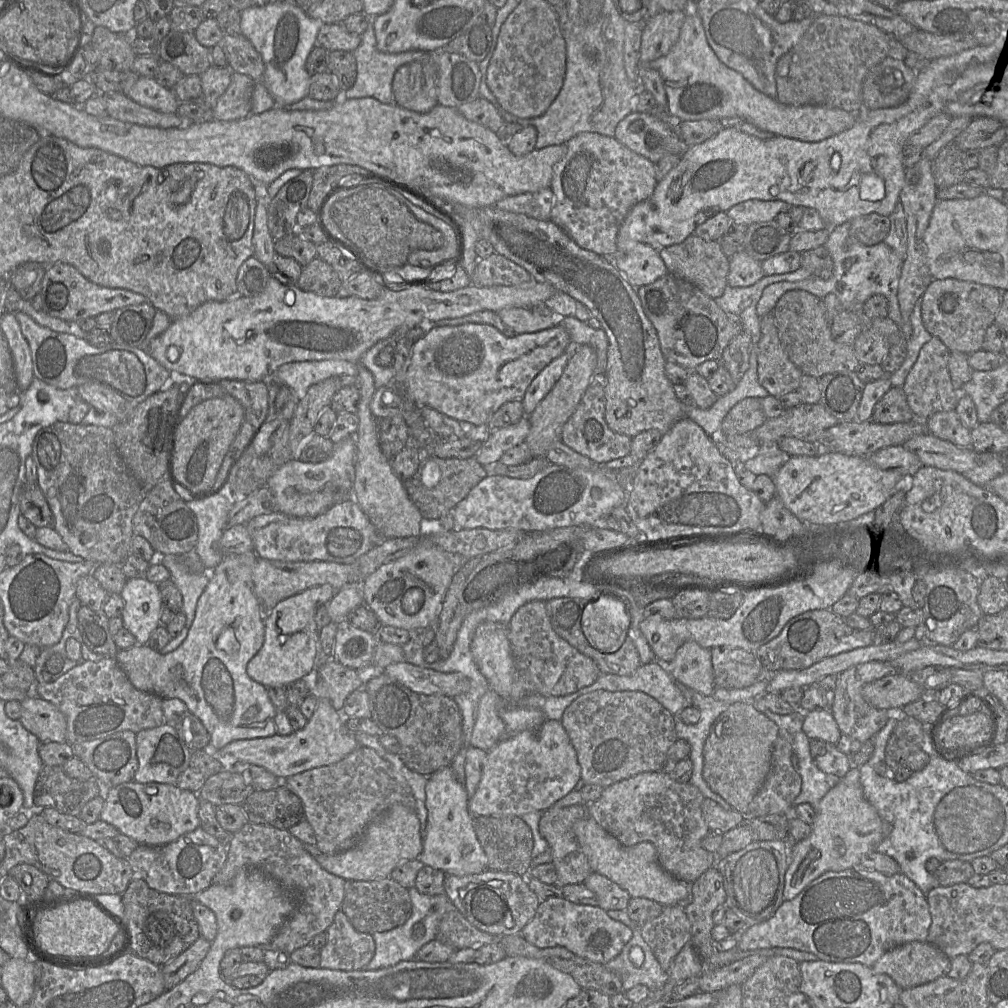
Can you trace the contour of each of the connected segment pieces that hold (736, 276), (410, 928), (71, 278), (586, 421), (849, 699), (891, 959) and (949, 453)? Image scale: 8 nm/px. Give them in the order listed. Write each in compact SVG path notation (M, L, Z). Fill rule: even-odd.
M743 249L738 250L729 259L727 285L731 287L748 287L764 276L761 262L751 257Z
M415 887L408 889L408 891L412 902L411 916L401 926L371 934L375 942L375 954L362 970L378 970L394 966L401 961L415 959L418 950L436 938L438 926L444 914L456 909L445 893L434 896L425 895Z
M52 264L45 271L41 288L42 312L64 321L77 322L87 317L96 317L103 312L112 312L130 305L147 301L142 294L123 288L109 288L85 278L70 264Z
M594 373L591 381L578 403L574 413L563 425L560 440L574 451L588 457L596 464L605 464L611 460L624 457L630 453L629 436L611 430L605 420L605 373Z
M870 661L852 666L838 675L836 687L833 691L831 713L841 734L848 735L864 743L872 739L886 725L889 712L868 704L861 694L861 689L865 684L893 672L895 670L889 662Z
M912 941L885 952L872 966L874 973L887 974L901 988L911 988L947 975L951 959L928 941Z
M930 433L914 436L902 446L917 455L923 466L952 470L960 474L978 466L978 453L972 447L959 447Z

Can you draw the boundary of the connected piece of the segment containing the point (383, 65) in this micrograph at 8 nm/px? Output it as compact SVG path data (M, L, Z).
M369 17L369 25L366 31L361 35L361 43L352 53L356 60L355 83L348 90L339 91L335 101L372 97L384 104L394 104L392 81L397 69L411 62L427 62L431 58L431 53L425 51L385 53L378 50L373 27L373 17Z

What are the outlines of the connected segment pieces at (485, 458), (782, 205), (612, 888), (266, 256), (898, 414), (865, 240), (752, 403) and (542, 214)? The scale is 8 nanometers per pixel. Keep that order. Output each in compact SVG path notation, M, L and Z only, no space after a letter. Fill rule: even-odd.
M525 415L516 424L491 432L487 441L483 443L474 458L483 467L500 461L500 458L507 450L525 442L529 431L530 420L528 416Z
M751 199L734 205L726 214L732 223L748 226L757 222L771 221L780 212L789 211L791 207L784 201Z
M592 873L583 881L583 884L596 895L598 900L597 906L605 912L627 909L631 898L630 895L626 890L605 876Z
M256 184L256 212L252 243L254 246L253 256L268 268L276 257L276 251L275 240L267 225L267 208L271 199L266 197L266 187Z
M891 387L876 403L872 421L881 424L909 422L915 418L902 387Z
M870 213L850 221L852 235L862 244L873 246L885 240L890 232L889 217Z
M747 397L736 403L721 422L723 435L752 433L767 419L761 405L761 398Z
M550 187L537 192L526 192L508 196L496 203L496 207L517 214L524 214L537 220L551 220L554 194Z

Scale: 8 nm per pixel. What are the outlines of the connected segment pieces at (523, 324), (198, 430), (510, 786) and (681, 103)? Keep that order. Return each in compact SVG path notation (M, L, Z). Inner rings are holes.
M504 308L497 314L516 334L534 333L558 325L556 316L542 315L532 309Z
M230 394L195 405L175 426L173 471L191 490L209 488L217 479L223 459L245 419L242 405Z
M546 720L535 730L519 732L493 746L483 764L482 775L475 794L468 801L472 816L517 816L544 812L571 792L581 779L581 767L570 739L558 720Z
M693 4L690 10L686 10L687 14L684 20L684 24L680 30L680 35L677 40L677 42L674 44L674 46L671 48L671 50L664 56L659 57L658 59L652 61L649 63L649 66L655 70L657 70L662 79L663 79L663 84L664 84L664 89L666 92L667 96L667 104L668 104L668 112L672 116L674 120L677 122L682 122L682 121L695 121L695 120L702 120L702 119L716 119L720 120L723 118L731 118L731 117L739 117L745 122L749 122L756 126L758 129L771 132L775 136L784 136L787 138L792 138L792 139L797 139L800 141L804 142L819 142L821 140L824 140L826 138L832 137L834 135L837 135L843 131L846 131L850 129L851 127L854 126L856 121L858 120L859 113L860 112L847 112L839 108L831 108L831 107L825 107L821 105L814 105L814 104L808 104L808 105L803 105L803 106L791 106L791 105L784 105L781 104L777 101L776 98L771 98L760 91L756 90L744 77L742 74L739 72L727 67L725 64L723 64L719 58L716 56L715 52L713 49L710 47L710 45L707 42L706 39L706 34L704 31L704 27L702 24L702 20L700 16L695 12L693 9Z

